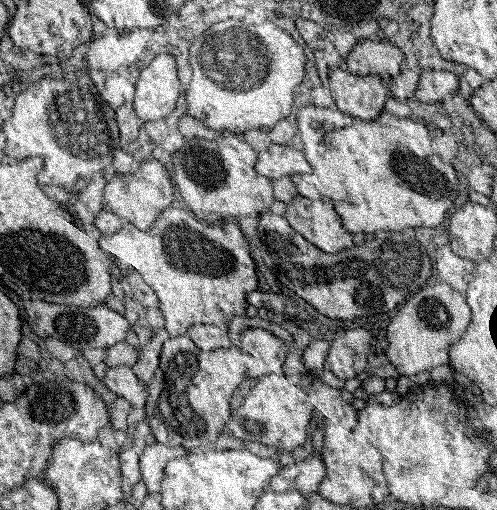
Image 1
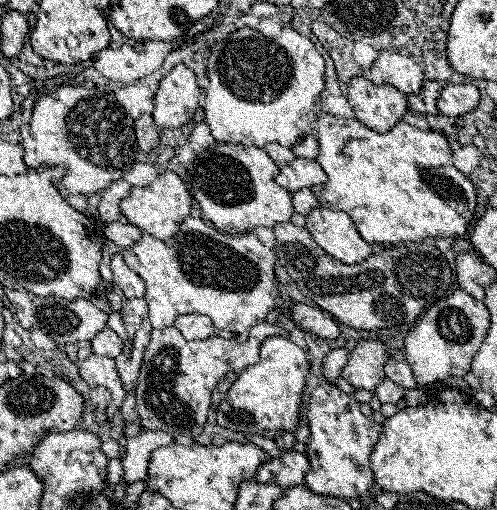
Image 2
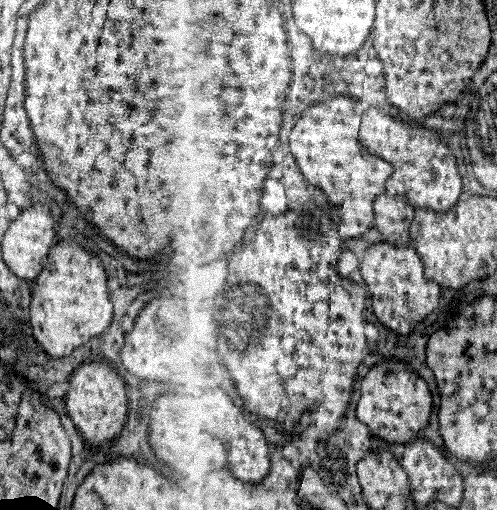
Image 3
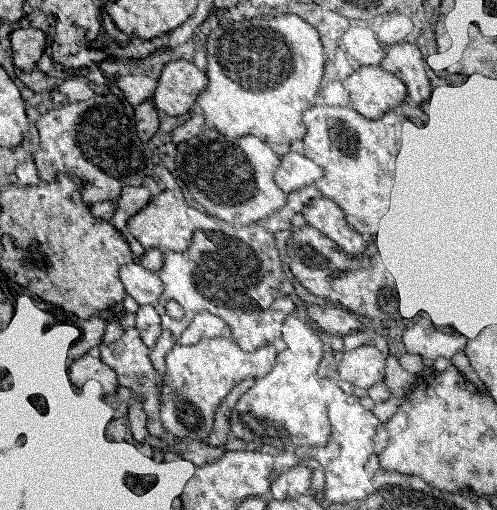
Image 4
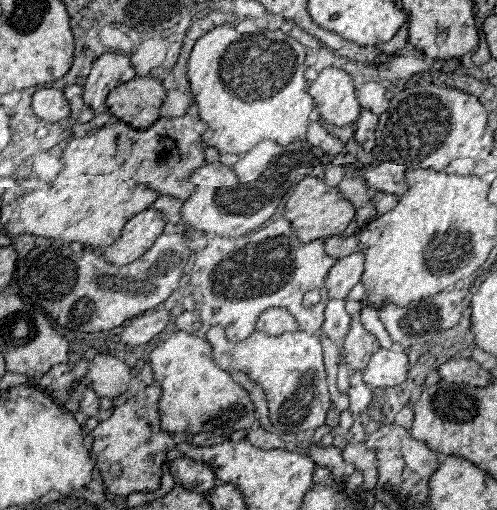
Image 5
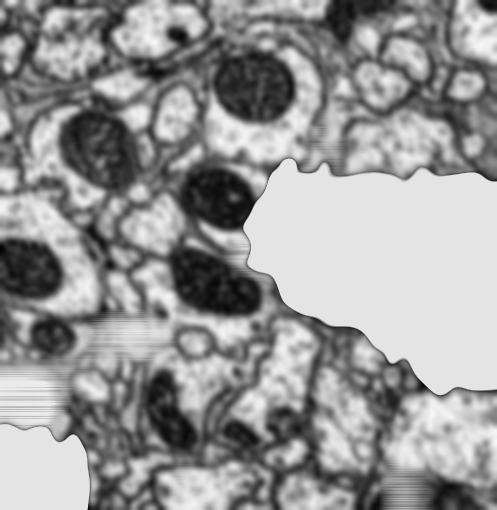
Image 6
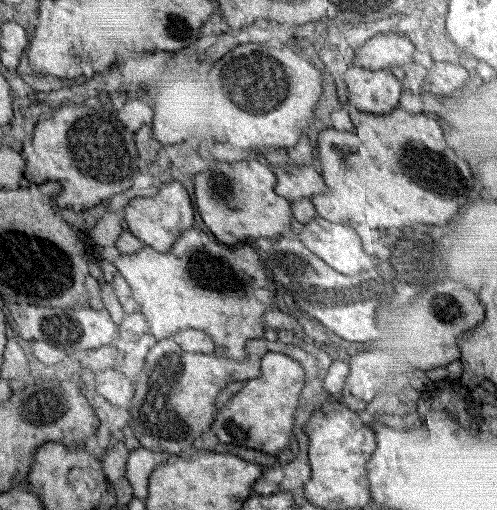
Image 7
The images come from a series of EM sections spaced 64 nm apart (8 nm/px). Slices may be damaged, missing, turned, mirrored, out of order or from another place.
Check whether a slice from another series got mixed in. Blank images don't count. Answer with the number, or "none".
3

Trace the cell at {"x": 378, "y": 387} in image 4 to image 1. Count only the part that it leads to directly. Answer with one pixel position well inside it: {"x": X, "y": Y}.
{"x": 373, "y": 384}

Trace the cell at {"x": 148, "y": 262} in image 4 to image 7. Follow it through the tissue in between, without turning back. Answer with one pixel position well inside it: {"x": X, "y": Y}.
{"x": 128, "y": 243}

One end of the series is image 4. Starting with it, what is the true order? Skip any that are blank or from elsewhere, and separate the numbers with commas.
4, 5, 6, 2, 1, 7

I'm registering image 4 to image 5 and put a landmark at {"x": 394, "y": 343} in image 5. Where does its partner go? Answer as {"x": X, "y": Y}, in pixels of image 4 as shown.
{"x": 88, "y": 353}

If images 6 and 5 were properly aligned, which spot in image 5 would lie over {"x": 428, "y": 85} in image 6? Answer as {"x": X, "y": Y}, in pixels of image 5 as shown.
{"x": 92, "y": 102}

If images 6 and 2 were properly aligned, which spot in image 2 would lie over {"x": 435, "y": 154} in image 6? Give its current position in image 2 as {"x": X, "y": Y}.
{"x": 432, "y": 172}

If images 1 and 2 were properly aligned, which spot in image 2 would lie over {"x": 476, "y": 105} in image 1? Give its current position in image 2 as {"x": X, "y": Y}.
{"x": 493, "y": 115}

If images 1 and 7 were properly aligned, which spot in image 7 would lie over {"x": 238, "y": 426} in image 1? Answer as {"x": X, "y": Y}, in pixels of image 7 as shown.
{"x": 224, "y": 429}

